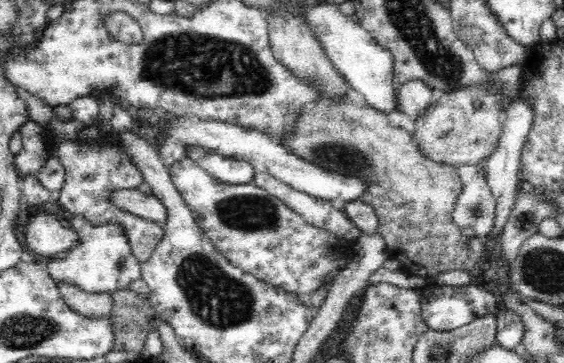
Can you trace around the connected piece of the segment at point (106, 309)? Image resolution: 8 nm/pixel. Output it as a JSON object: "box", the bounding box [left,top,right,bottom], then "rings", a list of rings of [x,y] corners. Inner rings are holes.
{"box":[58,281,112,317],"rings":[[[63,281],[58,288],[61,299],[86,317],[105,317],[112,312],[112,294],[109,292],[88,292],[72,285],[71,281]]]}

